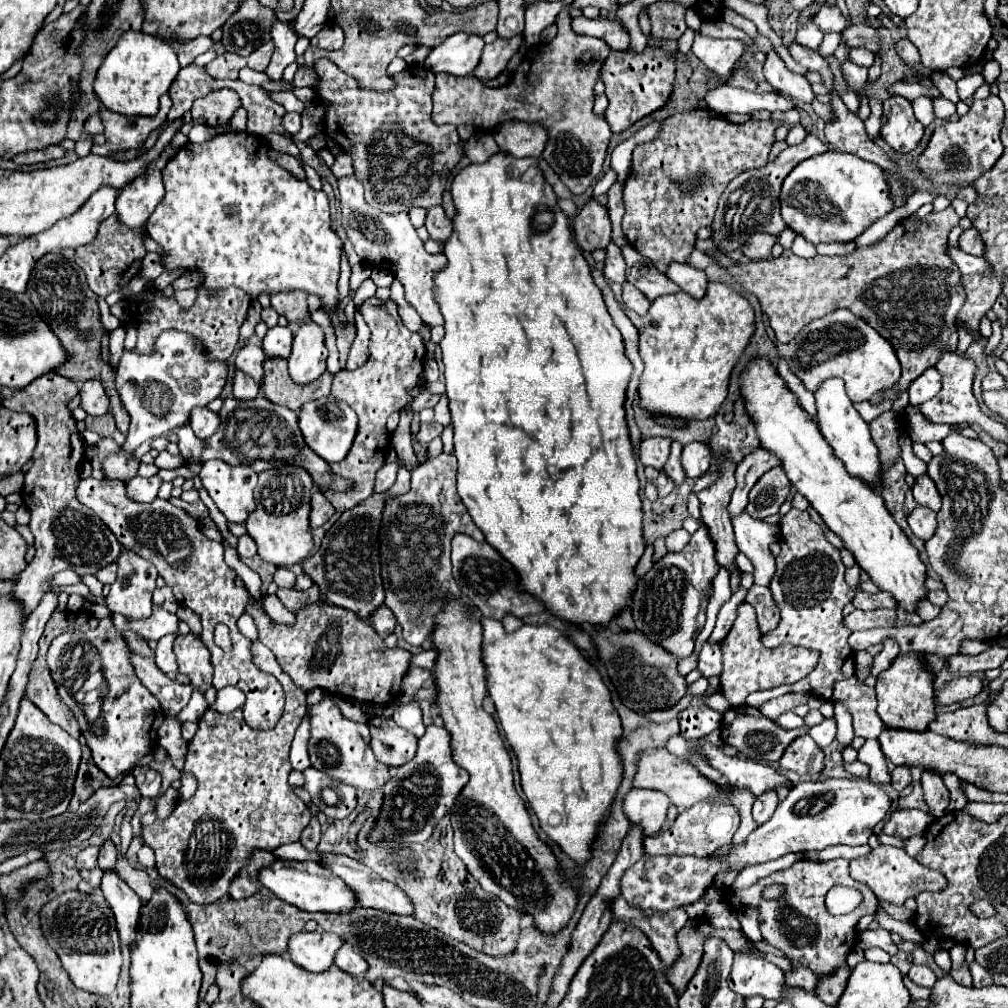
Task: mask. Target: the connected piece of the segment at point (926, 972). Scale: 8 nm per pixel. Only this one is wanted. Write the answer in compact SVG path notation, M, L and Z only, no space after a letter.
M917 964L911 966L911 970L909 970L907 976L909 976L917 986L925 986L925 988L931 988L931 986L935 984L935 980L937 980L937 976L933 974L933 970L931 970L929 966L917 966Z

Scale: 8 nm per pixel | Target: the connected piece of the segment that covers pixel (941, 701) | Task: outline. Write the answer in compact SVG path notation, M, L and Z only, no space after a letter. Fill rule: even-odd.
M961 676L951 682L947 682L941 690L935 692L935 702L939 706L949 706L963 702L967 698L977 696L983 690L983 682L977 676Z

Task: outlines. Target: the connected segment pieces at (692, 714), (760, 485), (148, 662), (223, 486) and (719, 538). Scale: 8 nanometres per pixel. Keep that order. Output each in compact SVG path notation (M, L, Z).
M709 678L709 690L705 692L705 696L695 698L687 710L679 712L677 718L679 718L681 734L685 736L685 740L697 742L699 738L703 738L705 734L713 730L713 724L719 726L721 714L715 714L715 710L703 706L707 696L711 696L711 692L717 692L717 688L719 688L719 678Z
M781 466L775 470L769 470L753 486L749 494L747 512L757 520L765 520L767 516L777 514L781 504L789 498L789 488L791 488L789 478L785 476L785 470Z
M131 652L129 658L131 666L135 668L137 678L141 684L155 694L155 698L161 702L161 708L165 710L167 716L177 716L189 702L191 698L191 684L179 684L171 678L167 678L155 664L153 658L143 658L135 652Z
M211 460L211 462L203 464L199 478L201 478L205 490L209 492L211 500L217 504L217 508L225 514L225 518L229 522L243 524L247 520L247 514L251 510L255 510L253 490L257 486L257 472L251 466L229 466L223 460Z
M721 456L719 458L719 472L721 476L711 484L707 486L705 490L697 492L699 500L701 500L701 522L703 526L707 528L713 544L715 544L715 560L719 566L723 566L725 570L739 570L737 568L737 562L735 562L735 556L739 554L739 548L735 544L735 536L733 536L733 526L731 526L731 516L727 512L727 506L729 506L729 500L731 500L731 494L735 490L735 468L737 464L733 460L729 460L727 456Z

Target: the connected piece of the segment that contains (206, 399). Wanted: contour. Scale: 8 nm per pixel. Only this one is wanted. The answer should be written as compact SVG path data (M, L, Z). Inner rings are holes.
M167 330L155 342L155 354L135 354L133 350L123 352L117 368L117 392L131 416L129 432L125 444L109 454L101 462L105 480L129 482L137 476L139 462L135 460L135 450L145 442L161 434L169 434L187 424L187 418L195 406L207 406L215 400L225 384L227 364L209 360L203 348L183 332Z

